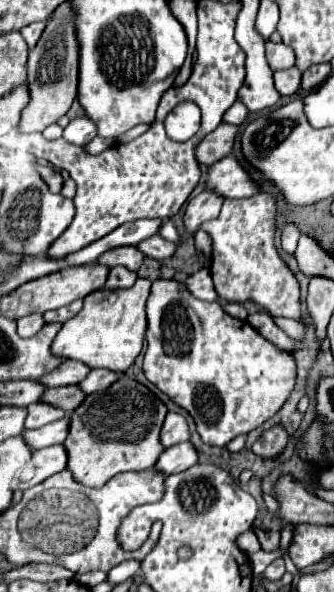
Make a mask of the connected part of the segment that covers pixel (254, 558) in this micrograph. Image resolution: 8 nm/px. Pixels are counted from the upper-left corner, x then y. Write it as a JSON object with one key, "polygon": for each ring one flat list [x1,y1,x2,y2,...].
{"polygon":[[278,547,278,549,274,549,272,553,266,553,264,549,260,549,258,553,254,553,254,555,250,555,250,565,252,565,252,571,254,575,261,575,264,573,266,567,274,561,274,557,282,557,284,555,284,551]]}

